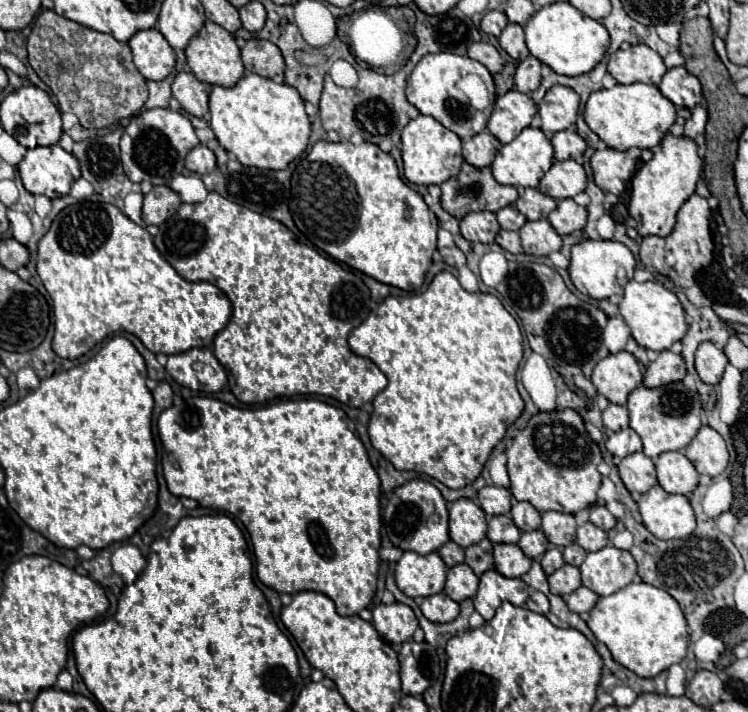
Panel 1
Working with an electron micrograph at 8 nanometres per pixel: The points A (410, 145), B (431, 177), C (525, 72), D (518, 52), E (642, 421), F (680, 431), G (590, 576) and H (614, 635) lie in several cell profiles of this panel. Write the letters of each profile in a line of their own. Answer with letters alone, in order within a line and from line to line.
A B
C
D
E F
G
H

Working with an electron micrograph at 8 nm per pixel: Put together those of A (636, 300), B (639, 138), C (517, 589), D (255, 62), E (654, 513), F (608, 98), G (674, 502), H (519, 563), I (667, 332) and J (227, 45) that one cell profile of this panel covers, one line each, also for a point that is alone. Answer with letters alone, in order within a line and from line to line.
A I
B F
C
D
E G
H
J

